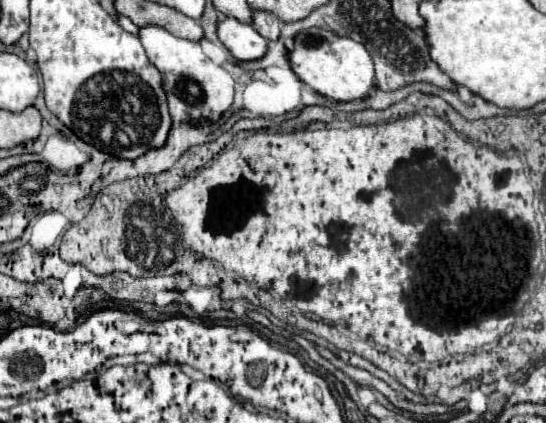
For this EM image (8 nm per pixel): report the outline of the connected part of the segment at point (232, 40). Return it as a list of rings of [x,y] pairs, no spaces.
[[[225,18],[217,26],[217,36],[239,62],[259,60],[267,52],[267,40],[249,24]]]

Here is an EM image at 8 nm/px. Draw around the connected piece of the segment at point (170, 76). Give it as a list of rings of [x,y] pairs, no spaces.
[[[159,26],[141,28],[139,38],[149,60],[159,68],[163,76],[163,88],[167,92],[169,112],[175,122],[187,122],[187,124],[197,124],[201,120],[217,122],[231,108],[235,94],[231,74],[225,68],[213,64],[203,54],[197,42],[177,38]]]

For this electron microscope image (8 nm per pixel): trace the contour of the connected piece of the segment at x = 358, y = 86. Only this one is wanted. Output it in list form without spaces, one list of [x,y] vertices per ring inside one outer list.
[[[321,28],[303,30],[295,38],[295,48],[289,50],[289,60],[293,72],[319,94],[335,100],[335,102],[353,102],[363,100],[375,88],[375,68],[369,50],[355,42],[353,38],[335,36],[333,32]]]

